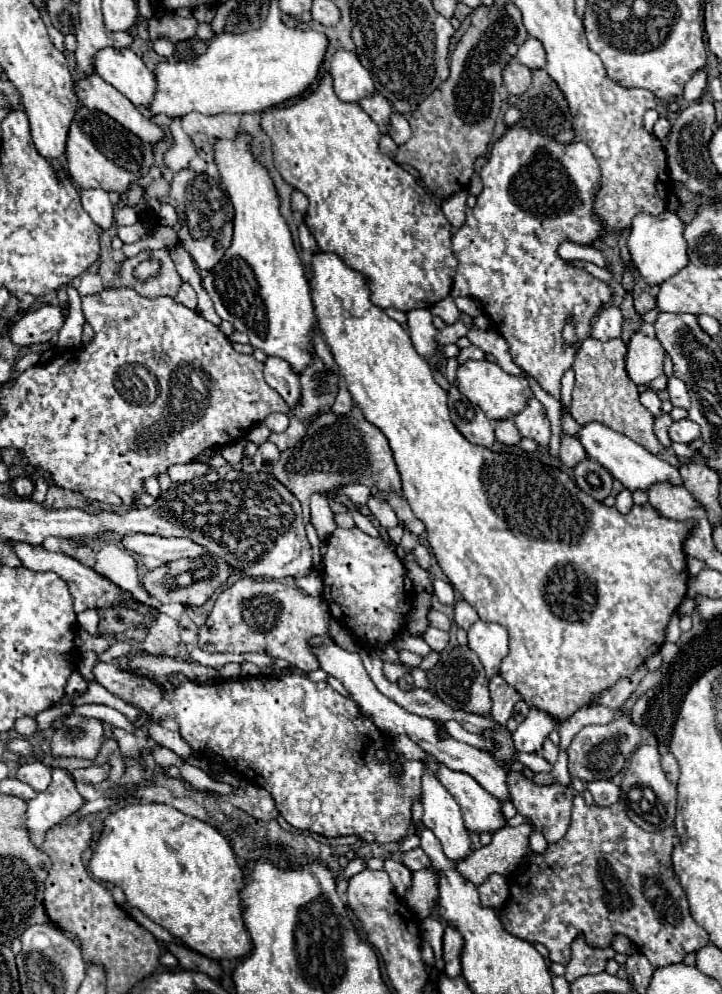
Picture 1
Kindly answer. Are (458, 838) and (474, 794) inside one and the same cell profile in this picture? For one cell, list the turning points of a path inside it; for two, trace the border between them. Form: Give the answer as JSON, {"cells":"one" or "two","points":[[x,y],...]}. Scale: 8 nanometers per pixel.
{"cells":"two","points":[[437,762],[436,777],[460,806],[464,825],[470,833]]}

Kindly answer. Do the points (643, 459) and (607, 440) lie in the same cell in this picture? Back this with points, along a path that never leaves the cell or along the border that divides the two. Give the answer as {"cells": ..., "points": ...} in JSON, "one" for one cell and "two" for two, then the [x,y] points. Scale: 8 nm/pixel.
{"cells":"one","points":[[623,450]]}

